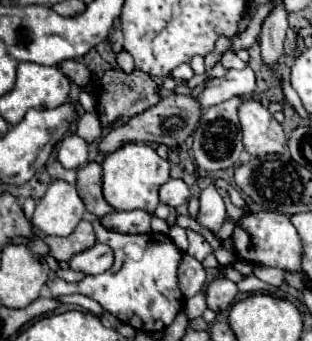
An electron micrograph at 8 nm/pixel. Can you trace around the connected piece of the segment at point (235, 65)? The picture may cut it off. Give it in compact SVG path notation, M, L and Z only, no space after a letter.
M226 51L226 53L222 55L220 63L222 63L222 67L226 67L226 69L244 69L244 67L246 67L246 63L240 61L240 59L236 57L236 53L232 53L232 51Z

